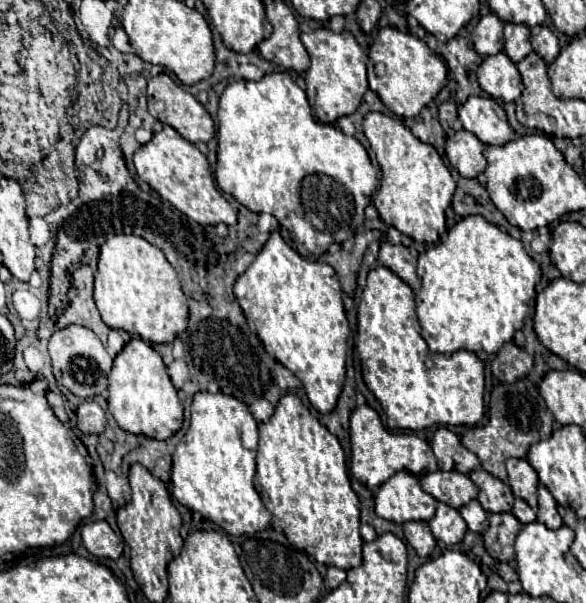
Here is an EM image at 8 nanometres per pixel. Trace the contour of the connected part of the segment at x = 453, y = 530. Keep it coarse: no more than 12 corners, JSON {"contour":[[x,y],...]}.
{"contour":[[439,502],[431,518],[433,536],[459,544],[467,524],[455,508]]}

